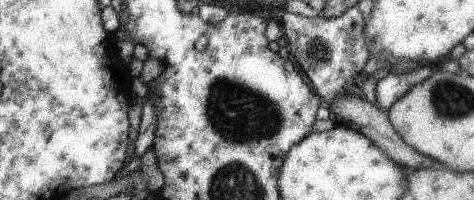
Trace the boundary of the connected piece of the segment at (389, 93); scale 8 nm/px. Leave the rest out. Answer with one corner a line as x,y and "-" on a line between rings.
427,64
420,65
407,74
396,75
388,72
376,82
375,106
387,112
395,101
405,95
407,89
410,89
415,83
420,83
431,73
432,71

